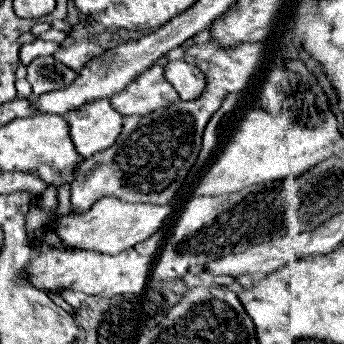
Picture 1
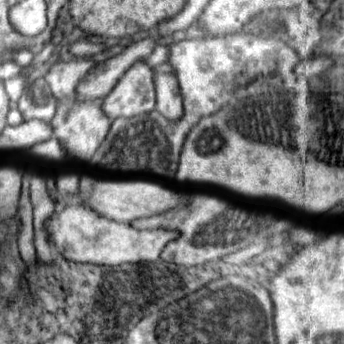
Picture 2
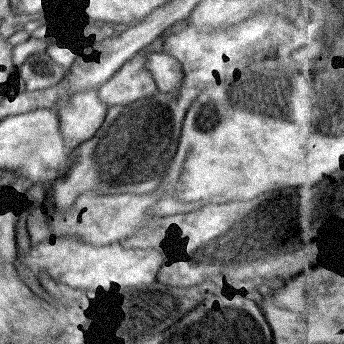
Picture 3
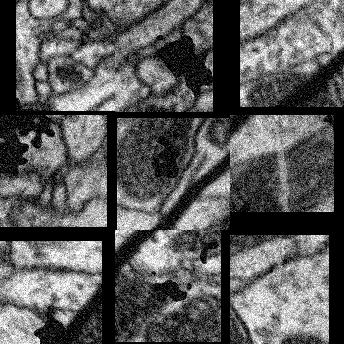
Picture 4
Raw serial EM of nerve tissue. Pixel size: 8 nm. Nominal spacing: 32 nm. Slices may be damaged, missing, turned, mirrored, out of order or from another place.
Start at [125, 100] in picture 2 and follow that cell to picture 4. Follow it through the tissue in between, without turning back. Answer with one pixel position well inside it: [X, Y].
[122, 88]

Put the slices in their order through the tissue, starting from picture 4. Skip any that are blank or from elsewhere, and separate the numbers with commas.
4, 1, 3, 2

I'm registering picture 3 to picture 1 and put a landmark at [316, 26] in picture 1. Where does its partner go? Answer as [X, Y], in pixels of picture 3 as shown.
[343, 38]

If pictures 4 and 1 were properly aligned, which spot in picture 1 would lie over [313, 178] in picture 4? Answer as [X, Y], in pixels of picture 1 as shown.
[322, 200]

